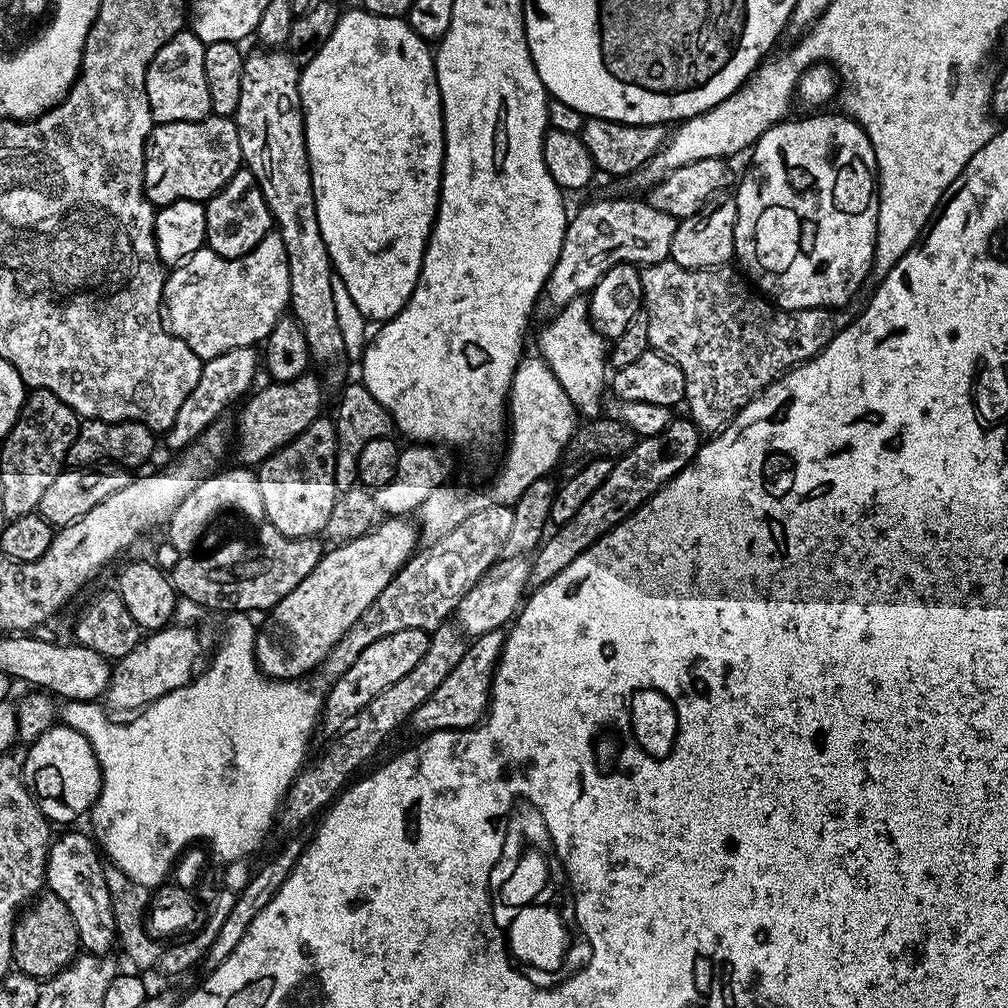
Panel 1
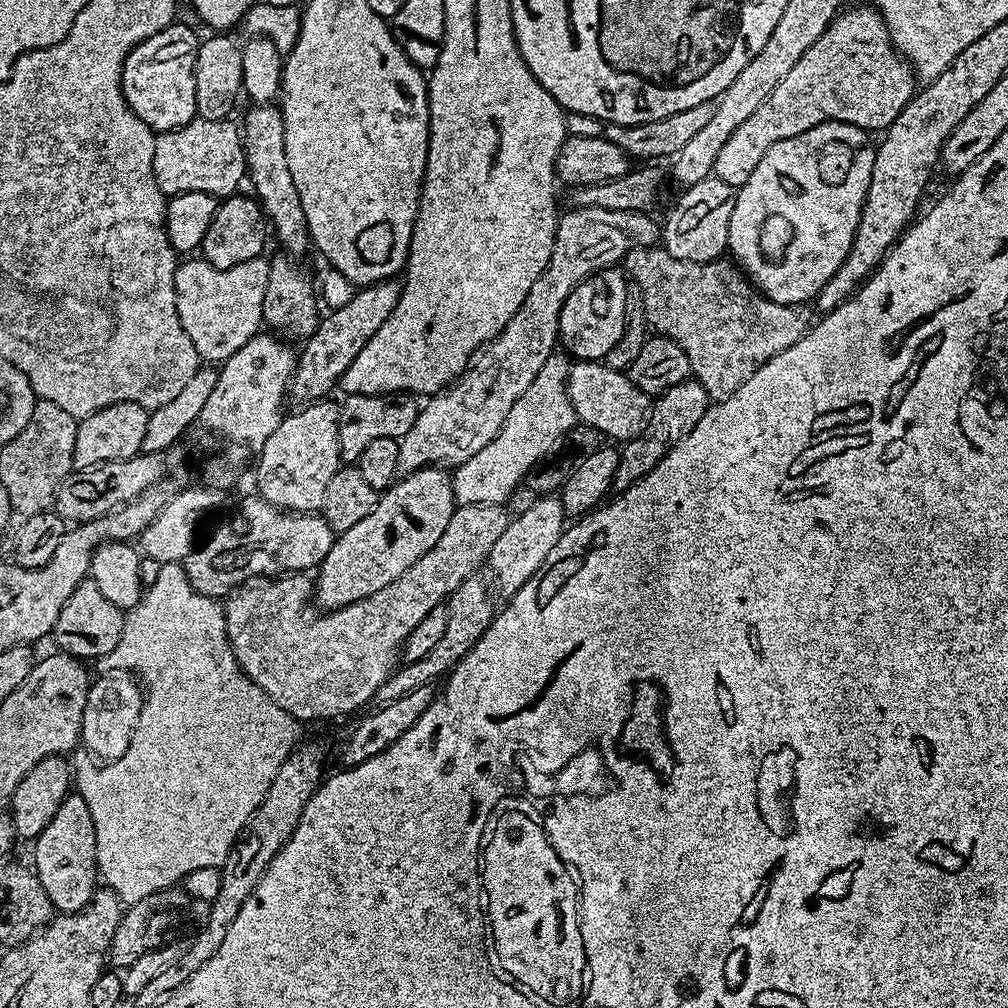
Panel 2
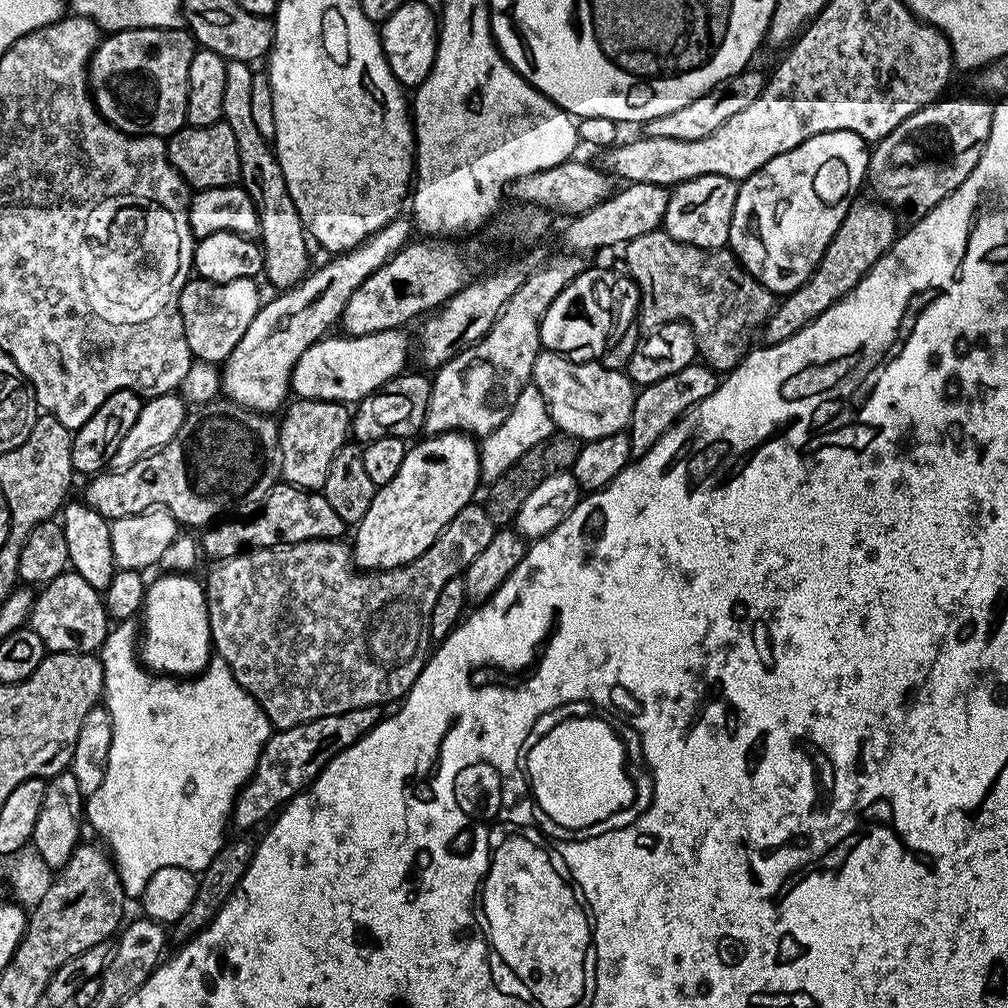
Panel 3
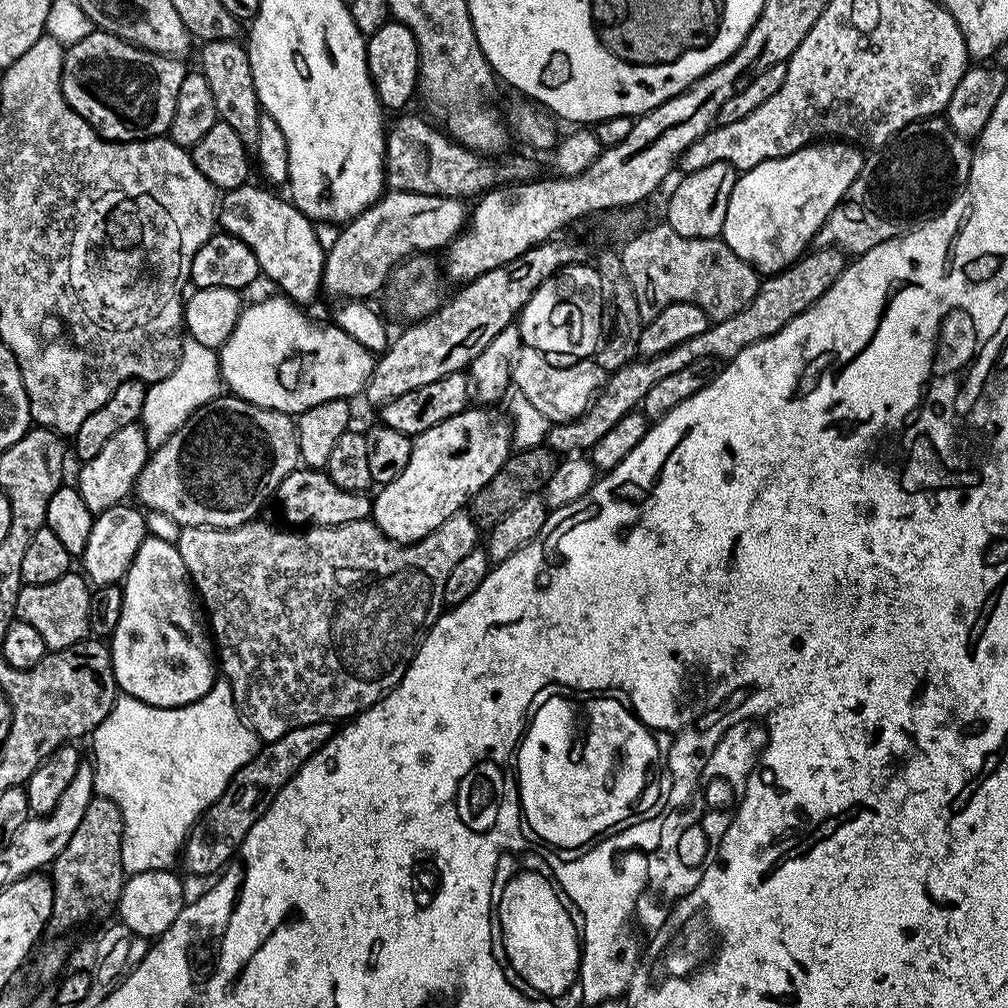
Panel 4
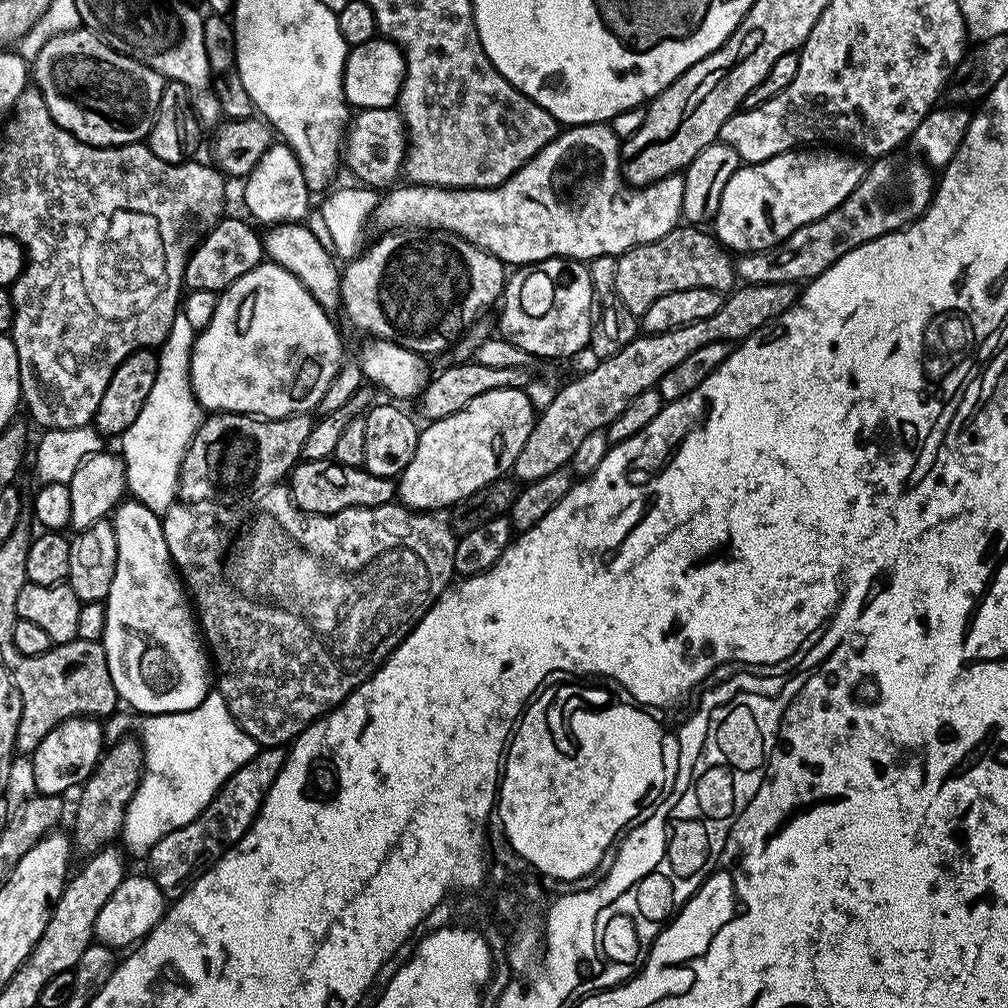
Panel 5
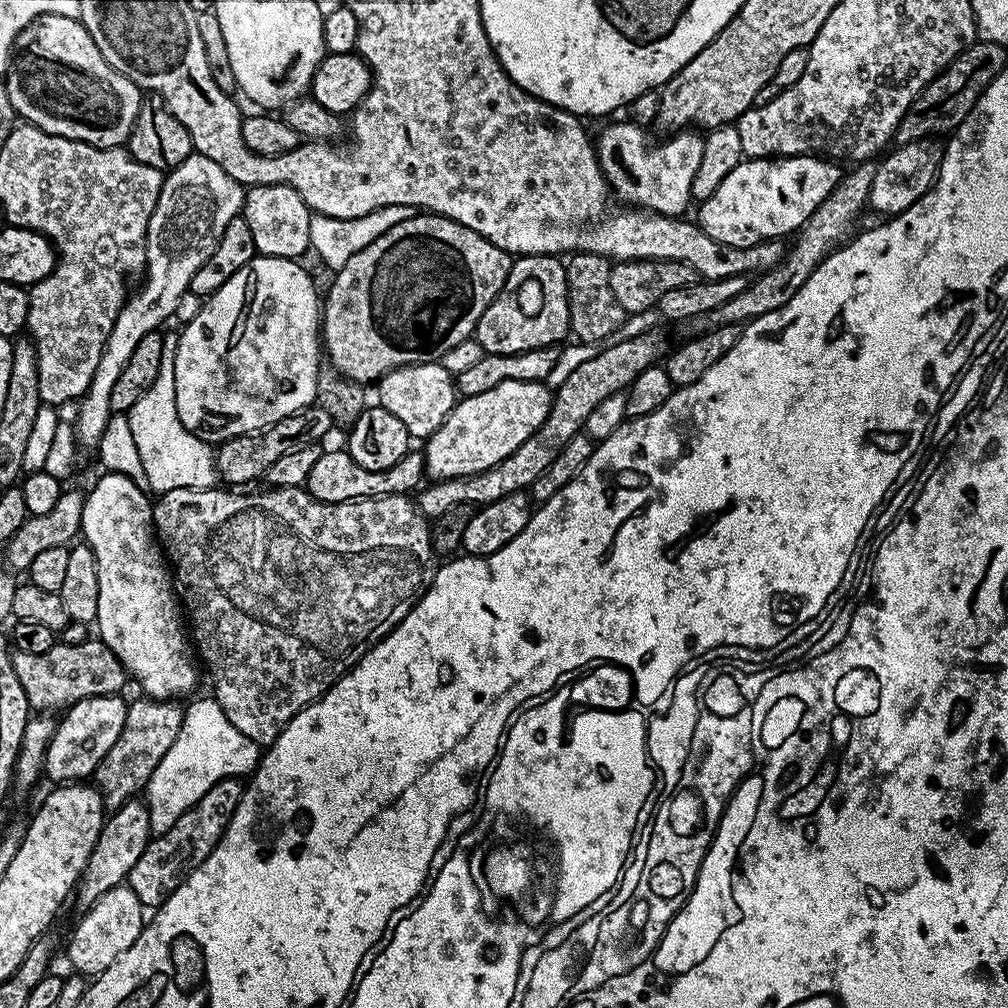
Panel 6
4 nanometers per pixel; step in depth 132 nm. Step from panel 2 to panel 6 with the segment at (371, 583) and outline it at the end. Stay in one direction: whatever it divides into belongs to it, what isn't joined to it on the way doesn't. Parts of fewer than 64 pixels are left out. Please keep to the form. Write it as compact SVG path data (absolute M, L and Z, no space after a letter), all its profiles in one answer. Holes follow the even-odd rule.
M507 380L502 386L494 386L494 390L486 390L486 394L474 394L457 399L452 407L452 413L434 430L434 434L427 437L426 446L423 445L424 466L427 475L433 481L449 480L459 476L472 476L475 472L490 470L502 462L502 458L510 458L542 422L546 422L546 414L552 405L553 393L544 382L514 382Z

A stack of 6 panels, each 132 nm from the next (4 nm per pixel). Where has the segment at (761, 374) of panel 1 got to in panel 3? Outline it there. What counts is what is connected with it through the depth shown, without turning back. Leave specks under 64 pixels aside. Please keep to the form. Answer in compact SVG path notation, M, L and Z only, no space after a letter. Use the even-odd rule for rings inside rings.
M657 230L650 234L642 234L628 244L623 245L624 264L640 291L640 320L645 329L651 330L675 320L684 320L694 330L696 350L699 359L717 373L727 374L744 359L746 347L740 339L747 332L763 329L764 323L776 309L778 300L769 288L762 286L762 282L754 279L747 270L740 265L736 255L727 247L699 248L690 246L686 242L678 242L670 238L670 234Z

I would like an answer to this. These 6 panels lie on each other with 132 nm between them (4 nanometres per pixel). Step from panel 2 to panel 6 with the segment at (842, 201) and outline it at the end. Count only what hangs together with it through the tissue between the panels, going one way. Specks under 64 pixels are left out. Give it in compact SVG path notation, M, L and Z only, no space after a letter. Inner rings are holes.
M816 154L745 159L699 205L700 229L726 246L754 246L763 240L791 237L838 186L842 168L836 164Z

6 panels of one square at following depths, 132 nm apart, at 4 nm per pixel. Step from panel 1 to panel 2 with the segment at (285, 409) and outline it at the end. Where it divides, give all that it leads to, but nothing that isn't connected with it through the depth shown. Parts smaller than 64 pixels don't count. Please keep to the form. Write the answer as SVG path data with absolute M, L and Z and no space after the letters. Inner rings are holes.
M399 279L379 280L377 284L363 285L359 290L353 291L350 302L346 306L331 309L321 319L311 337L303 341L299 349L296 362L296 371L292 374L290 385L291 399L296 399L297 405L303 406L314 400L323 400L329 395L333 387L339 385L340 379L350 370L350 362L362 354L362 346L378 334L382 322L390 318L390 314L400 301L402 284Z

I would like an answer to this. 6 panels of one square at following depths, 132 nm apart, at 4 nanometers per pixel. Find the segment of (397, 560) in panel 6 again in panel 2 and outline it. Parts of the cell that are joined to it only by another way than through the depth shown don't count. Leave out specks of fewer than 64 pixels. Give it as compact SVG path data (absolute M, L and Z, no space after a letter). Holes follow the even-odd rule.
M504 504L459 505L446 530L442 530L442 538L438 538L418 562L394 578L394 582L382 586L382 590L344 608L321 611L314 603L313 577L303 572L257 578L240 585L224 604L228 641L234 650L234 658L240 669L297 722L359 713L365 707L363 704L375 697L397 667L396 656L398 660L410 630L414 630L430 610L441 607L452 592L462 586L464 579L487 561L490 550L494 550L494 542L498 542L502 530L506 530L509 519L510 513Z

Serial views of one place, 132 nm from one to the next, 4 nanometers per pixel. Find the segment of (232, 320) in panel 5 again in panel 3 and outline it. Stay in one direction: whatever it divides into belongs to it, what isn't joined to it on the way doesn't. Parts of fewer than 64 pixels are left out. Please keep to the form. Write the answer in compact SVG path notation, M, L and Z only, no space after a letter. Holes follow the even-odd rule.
M391 328L378 334L352 334L349 340L337 334L319 340L298 358L292 371L292 392L302 400L363 400L405 371L408 336L404 332L407 331Z

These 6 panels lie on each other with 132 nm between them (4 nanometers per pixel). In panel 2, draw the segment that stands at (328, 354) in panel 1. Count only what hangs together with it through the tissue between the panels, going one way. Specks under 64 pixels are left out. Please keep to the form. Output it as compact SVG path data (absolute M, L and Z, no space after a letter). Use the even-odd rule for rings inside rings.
M258 104L249 107L242 123L242 139L244 141L244 162L246 176L252 180L251 191L264 214L271 231L285 244L293 257L300 258L310 248L308 223L302 210L302 202L298 198L298 186L294 186L294 178L290 174L290 162L286 162L286 134L284 133L284 113L272 104Z

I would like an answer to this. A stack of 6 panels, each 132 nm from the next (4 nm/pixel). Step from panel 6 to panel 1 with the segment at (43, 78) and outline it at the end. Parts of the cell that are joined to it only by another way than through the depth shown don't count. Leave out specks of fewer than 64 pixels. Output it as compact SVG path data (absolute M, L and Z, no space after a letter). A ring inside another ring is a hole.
M185 30L174 34L174 38L154 54L146 70L146 98L156 124L194 122L210 115L212 107L210 90L206 86L204 45L191 30Z

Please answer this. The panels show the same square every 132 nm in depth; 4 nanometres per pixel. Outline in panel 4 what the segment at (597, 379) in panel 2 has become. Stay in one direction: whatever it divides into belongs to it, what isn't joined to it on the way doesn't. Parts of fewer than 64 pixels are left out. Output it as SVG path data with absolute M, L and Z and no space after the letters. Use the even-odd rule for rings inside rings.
M521 347L512 362L512 384L521 392L552 424L565 424L577 420L588 410L588 405L596 398L596 393L604 387L606 374L595 359L580 358L575 362L564 362L559 368L545 353L536 348Z

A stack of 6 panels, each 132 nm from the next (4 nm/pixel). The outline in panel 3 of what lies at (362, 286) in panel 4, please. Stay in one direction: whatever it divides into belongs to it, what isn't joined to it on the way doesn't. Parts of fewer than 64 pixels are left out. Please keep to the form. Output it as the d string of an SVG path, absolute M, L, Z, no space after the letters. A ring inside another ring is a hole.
M407 219L391 220L357 248L333 255L329 264L322 265L317 272L316 269L309 271L293 288L283 289L273 300L265 299L258 314L254 314L254 322L246 326L246 334L242 334L238 346L234 346L219 369L223 395L255 412L279 413L292 392L292 371L298 358L333 331L346 310L346 302L350 302L350 294L354 294L354 290L358 290L378 266L409 243L413 232L413 225Z

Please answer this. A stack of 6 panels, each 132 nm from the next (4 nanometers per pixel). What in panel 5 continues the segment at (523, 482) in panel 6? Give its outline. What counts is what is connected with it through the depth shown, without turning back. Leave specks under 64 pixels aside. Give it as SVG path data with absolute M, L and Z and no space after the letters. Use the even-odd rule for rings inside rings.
M741 283L725 295L722 306L710 318L690 322L690 326L678 326L678 330L666 330L666 334L637 335L635 340L622 346L618 354L593 363L589 372L557 387L556 397L550 406L538 412L536 425L530 430L530 438L526 438L526 446L522 446L522 454L518 454L511 475L517 481L527 482L546 478L546 474L554 474L554 470L571 465L574 450L582 446L586 434L605 431L608 424L614 422L626 406L630 406L633 398L638 398L642 390L657 387L662 374L679 366L689 354L694 354L694 350L714 342L745 340L793 308L797 299L798 288L794 284Z

